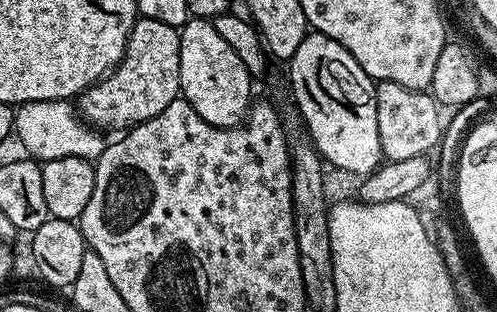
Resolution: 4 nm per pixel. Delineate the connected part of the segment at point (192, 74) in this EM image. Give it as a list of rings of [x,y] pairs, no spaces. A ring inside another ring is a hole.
[[[190,17],[184,26],[180,27],[181,43],[179,44],[179,76],[181,91],[186,100],[212,126],[239,126],[246,121],[251,109],[251,99],[254,97],[251,76],[231,52],[231,44],[215,32],[212,21],[207,18]]]

